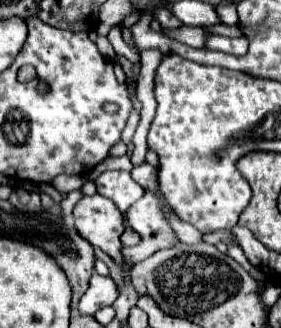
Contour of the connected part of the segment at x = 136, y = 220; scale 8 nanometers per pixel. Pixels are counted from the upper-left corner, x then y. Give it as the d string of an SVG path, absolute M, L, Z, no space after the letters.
M146 191L144 197L126 211L126 219L130 227L142 237L140 245L122 249L126 263L134 265L154 255L158 249L168 249L178 243L178 237L170 227L162 205L164 205L164 199L160 199L152 191Z

